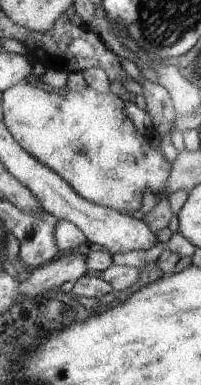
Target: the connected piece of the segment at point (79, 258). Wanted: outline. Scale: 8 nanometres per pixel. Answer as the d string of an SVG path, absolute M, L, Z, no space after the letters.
M68 252L67 255L49 261L42 267L33 268L28 278L19 282L19 303L51 290L54 287L60 288L63 283L68 281L77 281L85 276L87 263L85 263L85 255L79 255Z

